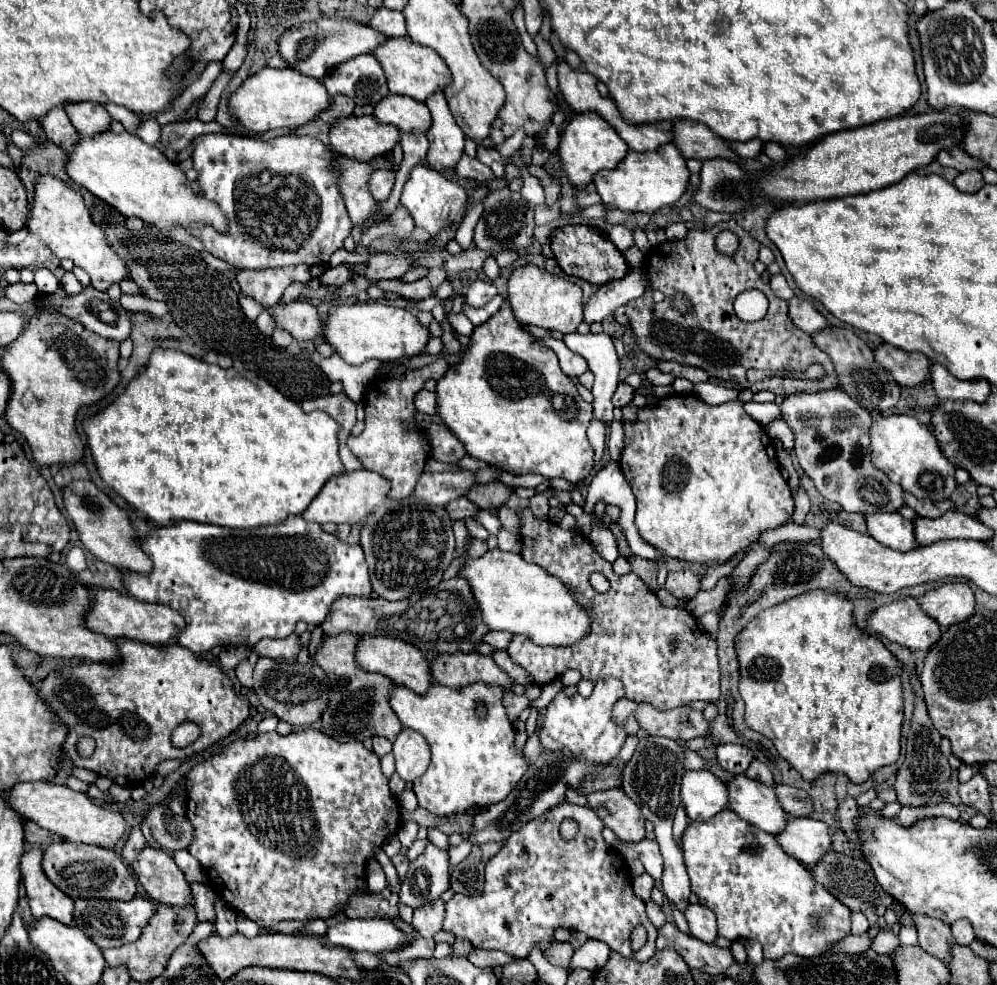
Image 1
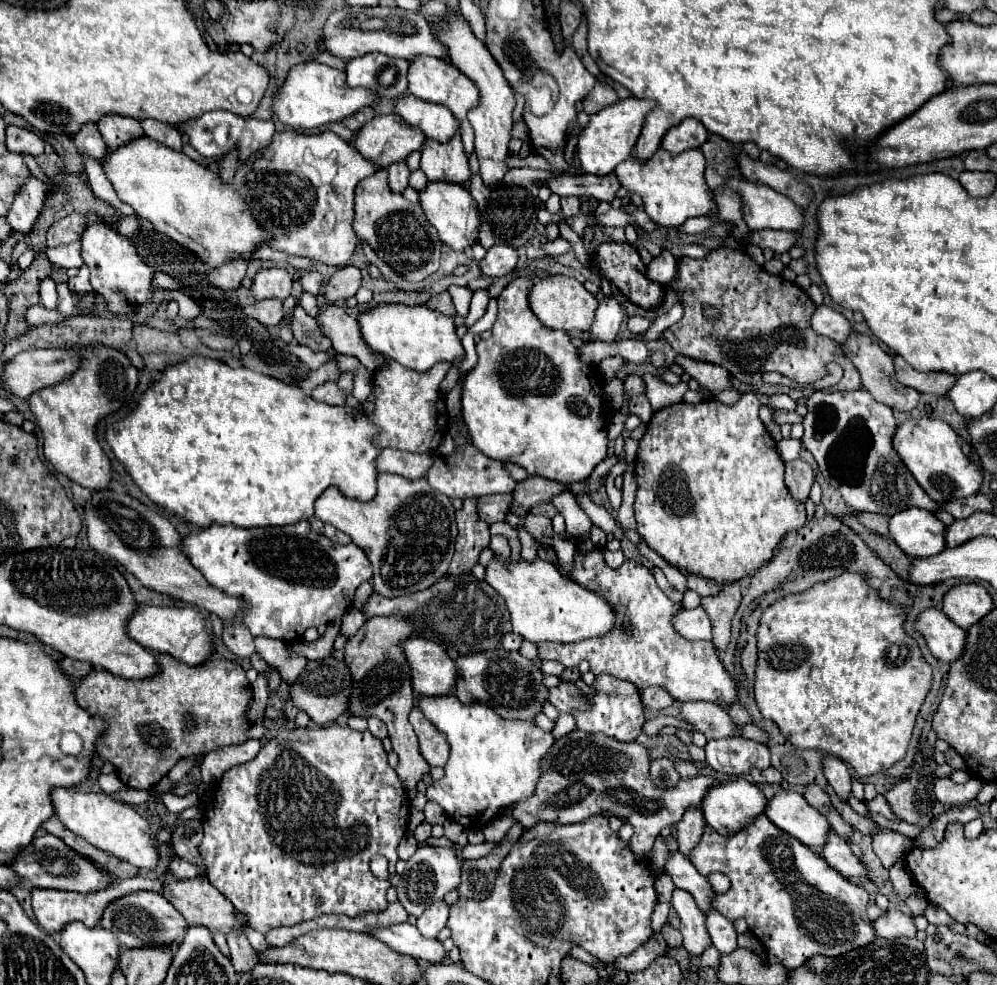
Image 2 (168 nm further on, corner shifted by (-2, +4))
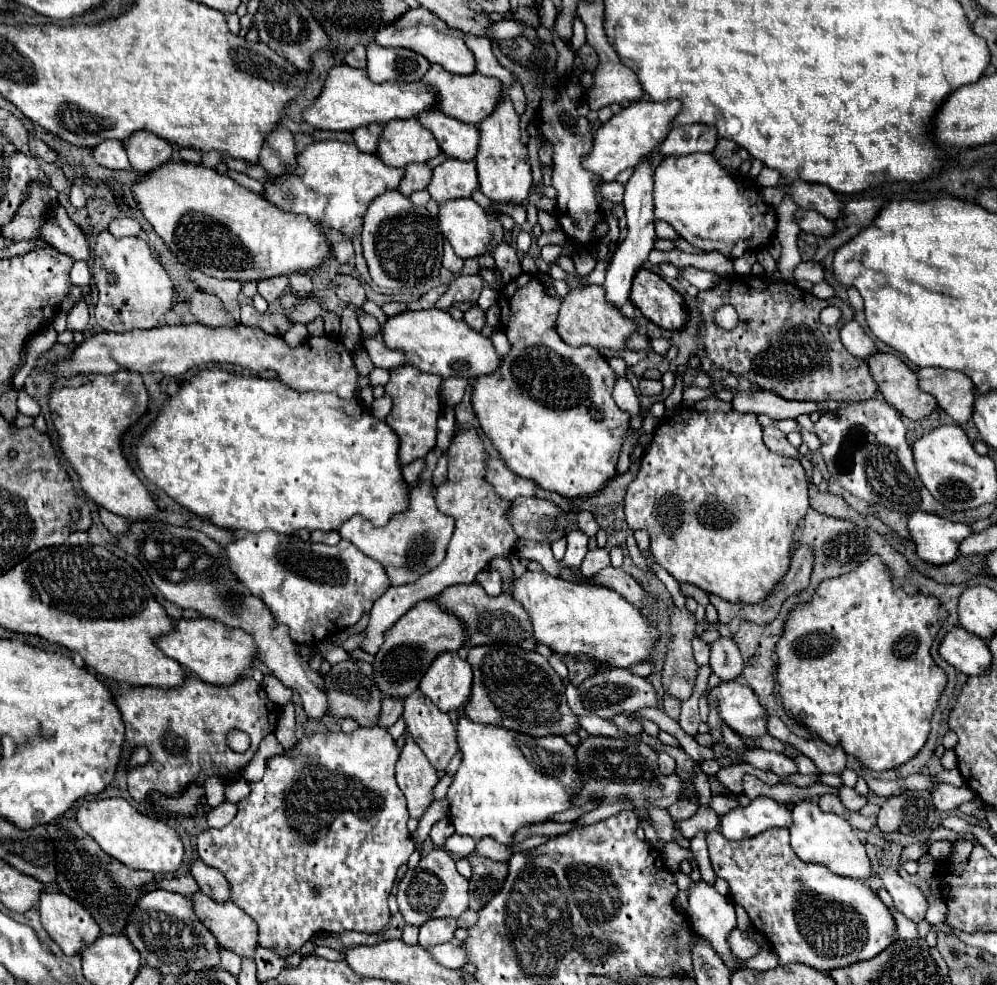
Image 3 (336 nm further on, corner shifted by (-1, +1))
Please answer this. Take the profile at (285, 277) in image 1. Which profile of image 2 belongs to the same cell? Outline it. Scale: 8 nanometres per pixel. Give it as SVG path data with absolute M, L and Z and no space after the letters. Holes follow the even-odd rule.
M264 268L254 276L248 290L256 302L272 298L284 300L292 292L292 274L282 268Z

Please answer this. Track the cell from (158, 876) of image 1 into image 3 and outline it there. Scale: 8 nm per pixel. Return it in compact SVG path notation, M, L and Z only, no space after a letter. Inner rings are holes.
M203 893L193 895L193 905L197 909L197 917L213 929L213 935L217 941L221 941L221 947L237 953L239 957L253 959L257 943L257 923L241 911L235 903L217 903Z

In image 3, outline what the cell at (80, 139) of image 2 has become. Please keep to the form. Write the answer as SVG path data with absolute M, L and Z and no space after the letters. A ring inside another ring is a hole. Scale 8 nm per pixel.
M105 141L105 145L97 145L97 149L93 149L93 157L99 165L107 169L131 169L121 141Z

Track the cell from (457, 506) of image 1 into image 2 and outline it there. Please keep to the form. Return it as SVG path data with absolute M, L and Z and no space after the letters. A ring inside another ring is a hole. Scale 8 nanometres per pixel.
M490 494L490 496L482 496L482 498L478 498L478 516L486 524L502 522L504 516L508 514L510 502L512 502L512 496L510 494Z

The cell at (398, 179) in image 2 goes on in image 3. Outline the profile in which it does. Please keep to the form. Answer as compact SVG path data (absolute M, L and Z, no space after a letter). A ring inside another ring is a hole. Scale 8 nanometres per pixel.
M427 163L407 165L405 167L405 177L403 177L401 185L399 185L399 193L409 197L413 191L425 189L429 185L429 181L431 181L431 175L433 175L433 169Z

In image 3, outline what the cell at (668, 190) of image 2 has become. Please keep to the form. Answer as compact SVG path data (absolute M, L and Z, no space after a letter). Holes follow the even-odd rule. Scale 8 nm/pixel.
M691 153L683 157L665 157L655 169L653 185L653 213L655 219L669 223L683 239L699 247L705 253L719 251L727 259L739 259L747 251L757 251L767 247L777 229L777 215L773 223L773 207L763 201L761 189L757 191L751 181L737 181L725 167L713 157L713 153Z

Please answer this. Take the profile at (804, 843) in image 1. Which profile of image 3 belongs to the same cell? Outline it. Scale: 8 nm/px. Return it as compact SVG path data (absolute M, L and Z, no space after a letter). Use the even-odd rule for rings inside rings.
M879 867L877 875L879 875L883 887L891 893L893 907L897 911L901 911L905 917L909 917L915 923L925 919L929 901L915 883L907 883L905 879L901 879L893 867Z

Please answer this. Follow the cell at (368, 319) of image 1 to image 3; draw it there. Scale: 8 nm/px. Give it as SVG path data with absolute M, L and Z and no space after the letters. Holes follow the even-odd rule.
M421 309L399 313L395 317L389 317L389 321L381 327L381 333L391 349L401 349L407 355L409 363L423 373L477 379L481 375L497 371L497 367L501 365L501 357L497 355L491 339L471 329L463 319L453 319L449 311Z

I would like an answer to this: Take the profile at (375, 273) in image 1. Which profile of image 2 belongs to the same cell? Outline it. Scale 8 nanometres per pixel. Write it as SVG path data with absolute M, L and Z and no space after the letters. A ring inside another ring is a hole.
M344 266L340 268L324 286L324 296L330 302L336 302L340 298L350 298L356 294L361 286L362 270L356 266Z

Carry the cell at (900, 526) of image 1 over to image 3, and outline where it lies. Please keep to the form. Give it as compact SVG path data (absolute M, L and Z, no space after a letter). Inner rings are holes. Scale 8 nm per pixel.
M915 511L909 517L909 531L917 545L917 555L933 565L955 561L961 541L973 533L969 523L955 523L925 511Z

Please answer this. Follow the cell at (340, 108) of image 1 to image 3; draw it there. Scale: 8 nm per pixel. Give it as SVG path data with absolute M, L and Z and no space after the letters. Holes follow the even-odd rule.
M367 125L367 127L355 129L353 131L353 139L355 139L355 145L361 151L365 151L365 153L377 153L377 143L379 143L381 133L383 133L381 125Z

